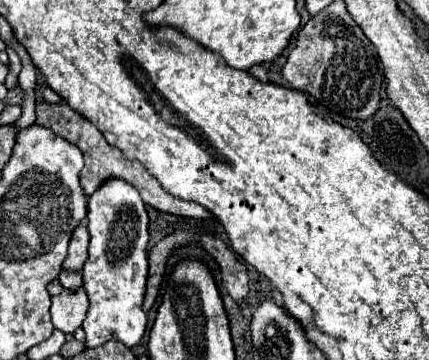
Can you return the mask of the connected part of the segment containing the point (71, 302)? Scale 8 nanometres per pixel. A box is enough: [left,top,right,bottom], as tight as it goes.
[52,290,88,334]

